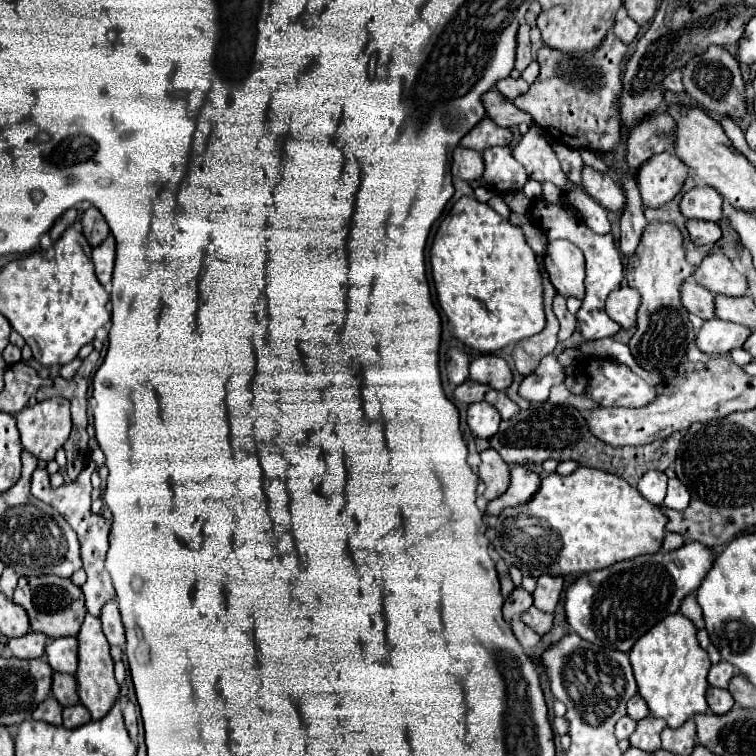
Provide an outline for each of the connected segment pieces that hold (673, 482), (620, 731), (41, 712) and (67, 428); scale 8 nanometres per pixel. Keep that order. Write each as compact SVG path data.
M669 479L669 489L665 497L665 507L683 511L689 505L689 489L679 479Z
M625 715L625 717L621 717L619 721L617 721L617 725L615 725L615 737L621 741L621 739L629 739L629 735L635 731L635 727L637 727L637 721L633 721L629 715Z
M49 695L49 699L45 699L35 711L33 711L33 719L51 723L51 725L61 725L61 711L63 707L57 703L57 699L53 695Z
M51 397L37 405L27 405L17 415L17 429L25 451L37 459L51 461L71 433L69 401L65 397Z

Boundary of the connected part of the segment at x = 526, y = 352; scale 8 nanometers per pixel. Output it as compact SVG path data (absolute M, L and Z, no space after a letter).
M545 275L543 277L543 287L545 287L545 315L547 315L547 325L541 333L537 333L535 337L529 337L529 339L523 339L515 345L513 349L513 361L515 361L515 367L517 371L527 377L535 371L537 363L553 353L555 345L557 345L557 331L559 331L559 323L557 323L557 317L553 315L551 311L551 299L555 297L555 287L551 285L549 277Z

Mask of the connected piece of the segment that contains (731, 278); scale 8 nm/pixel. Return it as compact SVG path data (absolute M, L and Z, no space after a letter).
M711 253L705 255L703 261L699 263L697 271L693 273L695 281L709 289L711 293L723 293L723 295L735 295L741 297L747 293L747 279L741 275L729 257L721 253Z

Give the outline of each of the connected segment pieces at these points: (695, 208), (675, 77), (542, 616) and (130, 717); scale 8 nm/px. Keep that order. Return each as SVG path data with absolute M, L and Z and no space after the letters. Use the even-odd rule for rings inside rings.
M697 185L687 191L681 199L681 211L687 219L705 219L719 221L721 219L723 197L709 185Z
M673 71L671 75L667 75L665 81L663 81L663 85L665 85L667 91L685 93L685 87L683 87L683 81L681 81L681 71Z
M529 607L523 615L521 615L521 621L525 625L529 625L533 631L537 631L539 635L545 635L551 625L553 625L553 615L551 613L543 613L539 611L537 607Z
M127 703L127 705L125 705L125 709L123 709L123 719L125 719L125 725L127 725L129 737L135 741L135 739L137 739L137 717L135 717L135 705L133 705L133 703Z

